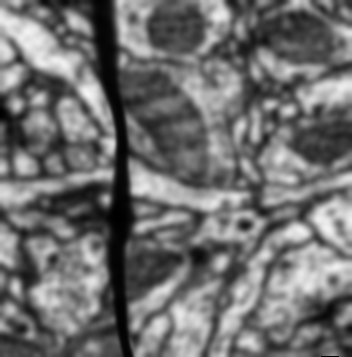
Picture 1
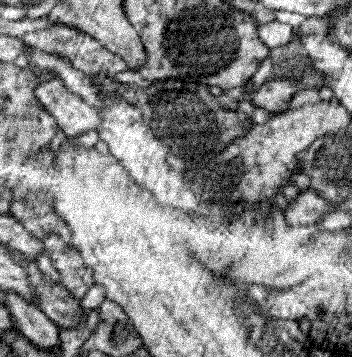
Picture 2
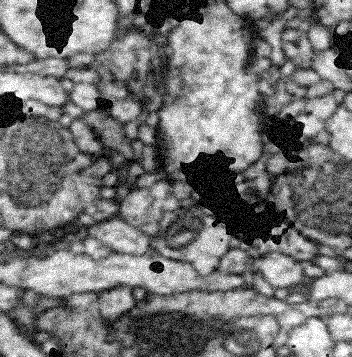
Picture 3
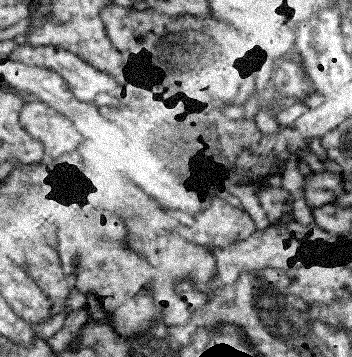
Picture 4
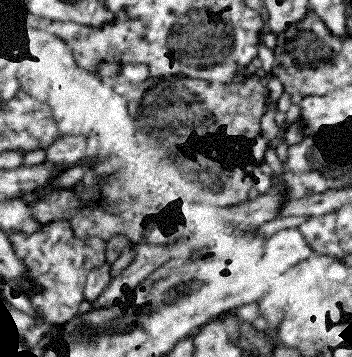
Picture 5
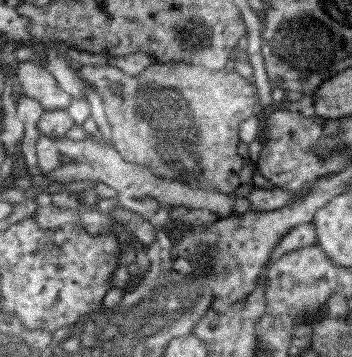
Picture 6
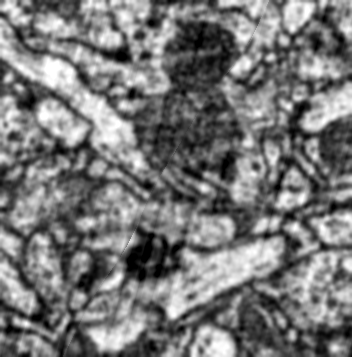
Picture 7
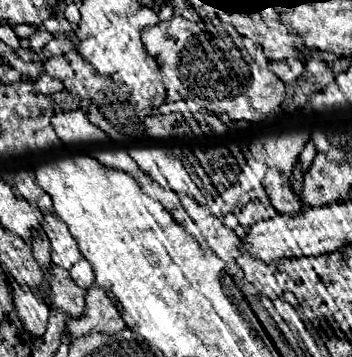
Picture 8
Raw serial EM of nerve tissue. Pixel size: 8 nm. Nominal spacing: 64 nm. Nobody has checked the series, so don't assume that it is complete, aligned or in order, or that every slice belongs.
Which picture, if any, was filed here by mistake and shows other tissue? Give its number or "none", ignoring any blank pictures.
3

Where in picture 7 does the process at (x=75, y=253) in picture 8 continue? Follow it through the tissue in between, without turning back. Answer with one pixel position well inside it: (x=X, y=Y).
(x=45, y=268)

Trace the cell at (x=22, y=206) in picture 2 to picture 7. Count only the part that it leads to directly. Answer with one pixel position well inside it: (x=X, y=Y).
(x=110, y=218)

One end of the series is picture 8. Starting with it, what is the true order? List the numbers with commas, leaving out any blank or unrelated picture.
8, 2, 4, 7, 5, 1, 6

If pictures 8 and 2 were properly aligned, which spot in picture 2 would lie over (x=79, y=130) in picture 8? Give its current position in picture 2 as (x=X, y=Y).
(x=65, y=100)

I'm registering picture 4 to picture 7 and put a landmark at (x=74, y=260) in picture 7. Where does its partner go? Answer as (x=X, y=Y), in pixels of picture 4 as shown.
(x=70, y=254)

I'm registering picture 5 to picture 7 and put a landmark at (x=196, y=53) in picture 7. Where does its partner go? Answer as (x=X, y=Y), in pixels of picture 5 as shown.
(x=195, y=34)

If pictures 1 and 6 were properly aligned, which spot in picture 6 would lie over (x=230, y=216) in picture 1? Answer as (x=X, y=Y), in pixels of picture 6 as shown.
(x=238, y=222)

